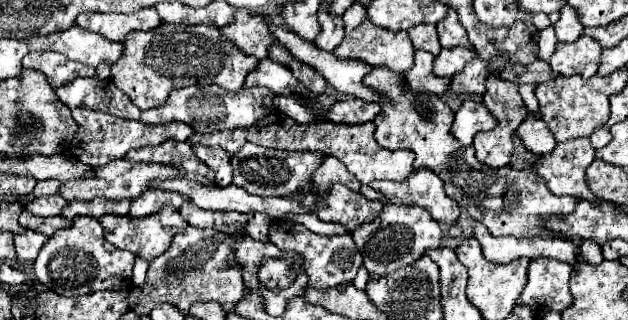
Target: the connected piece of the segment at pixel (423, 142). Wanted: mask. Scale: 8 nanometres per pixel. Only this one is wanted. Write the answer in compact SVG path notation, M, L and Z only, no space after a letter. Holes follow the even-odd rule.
M374 66L366 84L384 94L382 112L374 118L374 136L380 146L388 150L412 150L416 154L414 170L432 170L444 182L448 196L454 198L470 214L470 218L482 222L492 232L492 236L560 238L546 226L546 220L550 216L572 214L578 204L574 196L554 196L548 192L548 184L544 184L542 176L536 176L532 170L514 170L512 166L484 166L476 158L476 150L472 146L460 146L460 142L450 134L454 112L438 96L428 92L412 92L404 84L404 78L388 72L388 68ZM420 96L432 98L432 108L428 108Z

